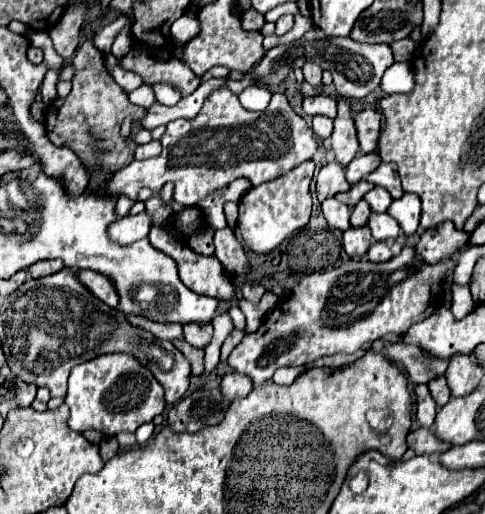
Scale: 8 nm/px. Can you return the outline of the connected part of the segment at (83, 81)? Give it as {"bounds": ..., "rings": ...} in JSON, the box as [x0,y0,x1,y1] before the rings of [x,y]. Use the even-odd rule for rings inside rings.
{"bounds":[46,41,146,173],"rings":[[[92,41],[80,45],[80,49],[74,55],[72,67],[76,69],[72,77],[72,93],[64,99],[52,101],[50,103],[52,107],[46,111],[48,139],[56,147],[72,149],[90,173],[94,171],[114,173],[134,161],[134,149],[136,149],[134,135],[142,129],[140,121],[144,119],[146,109],[134,105],[128,99],[128,93],[108,73],[104,65],[104,53],[96,49]],[[126,117],[132,119],[132,127],[130,135],[122,137],[120,131]]]}

